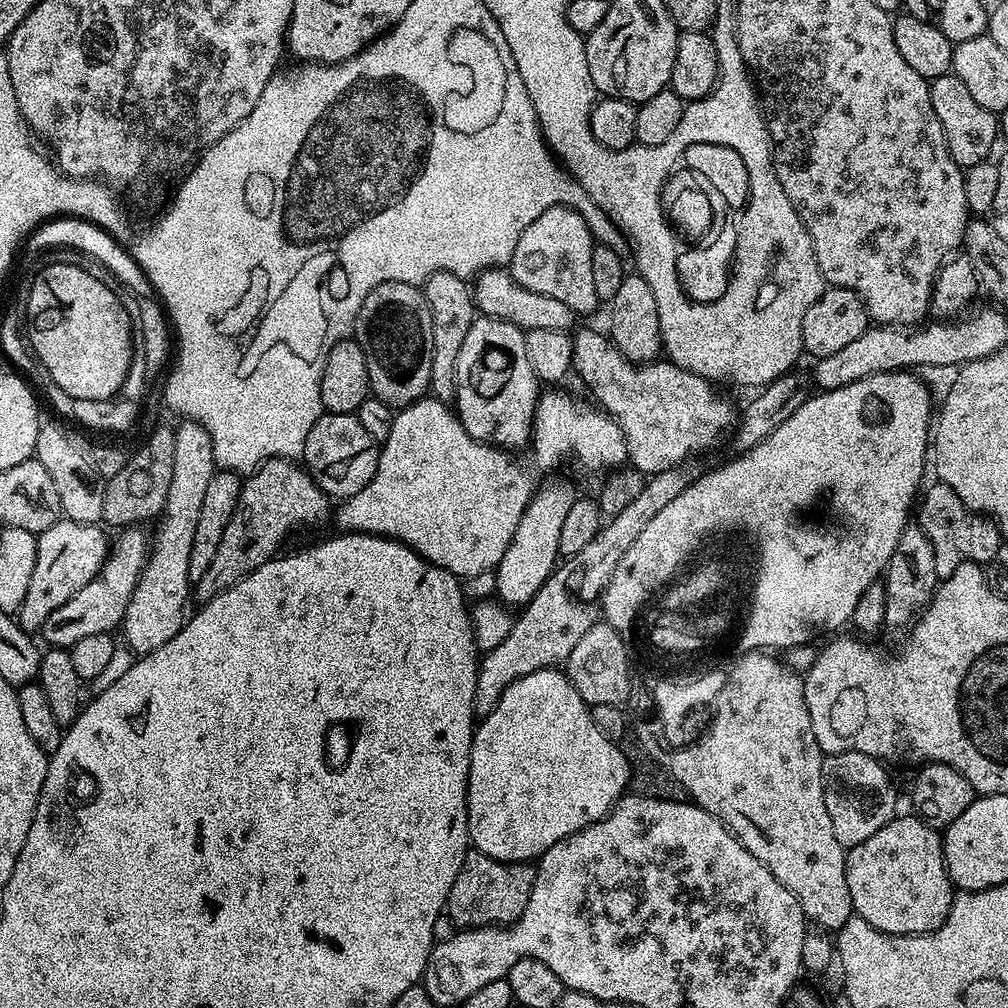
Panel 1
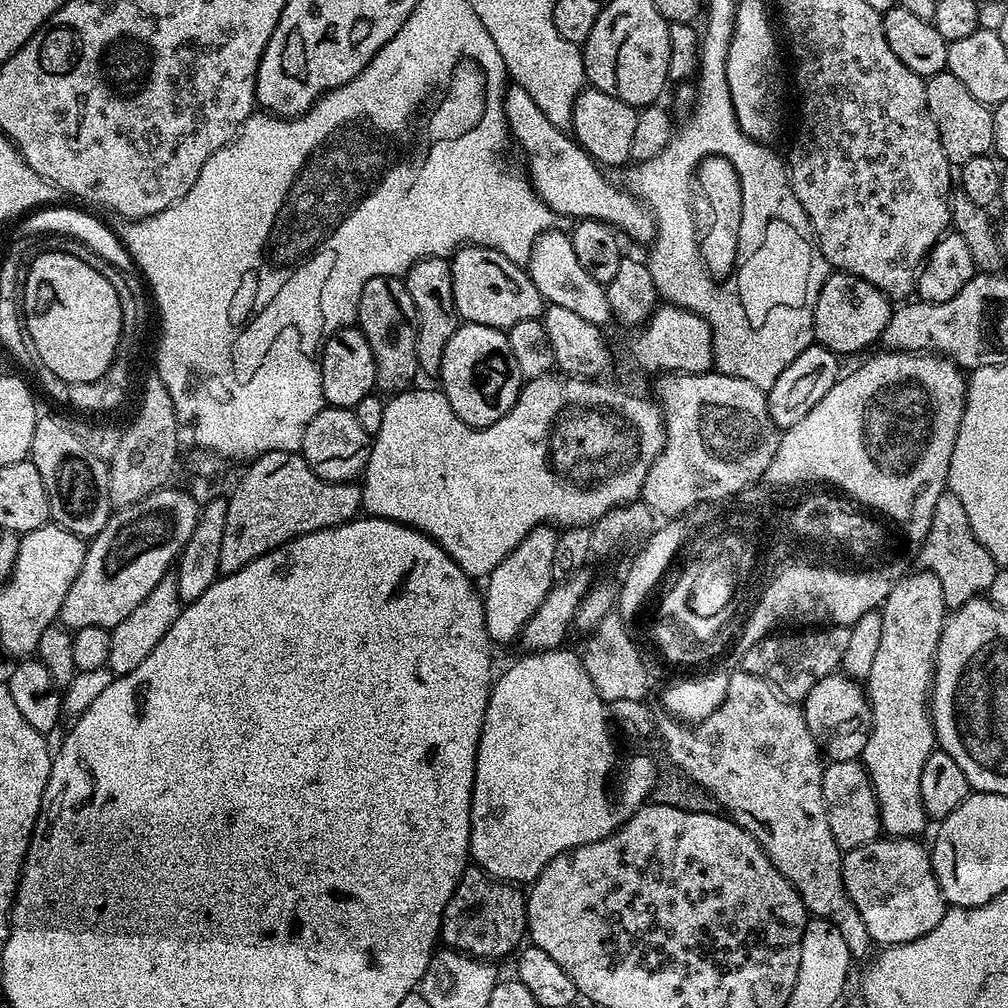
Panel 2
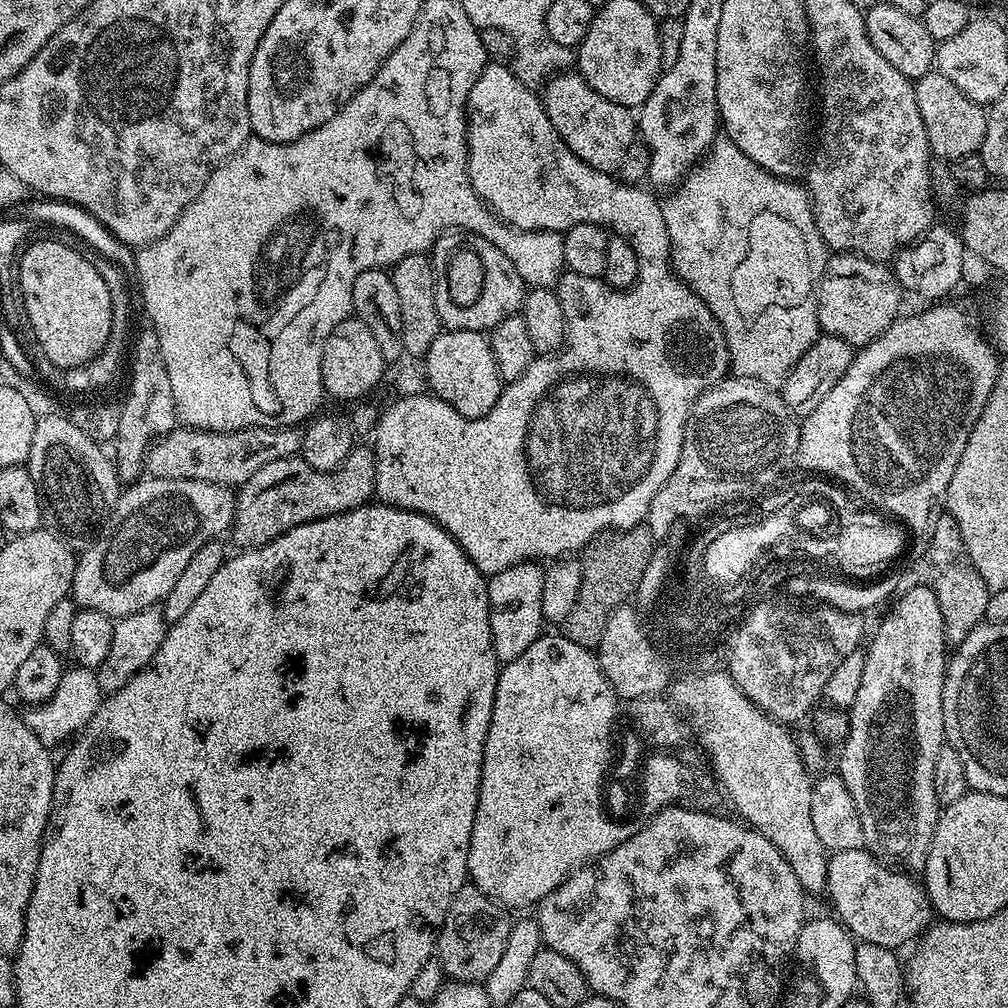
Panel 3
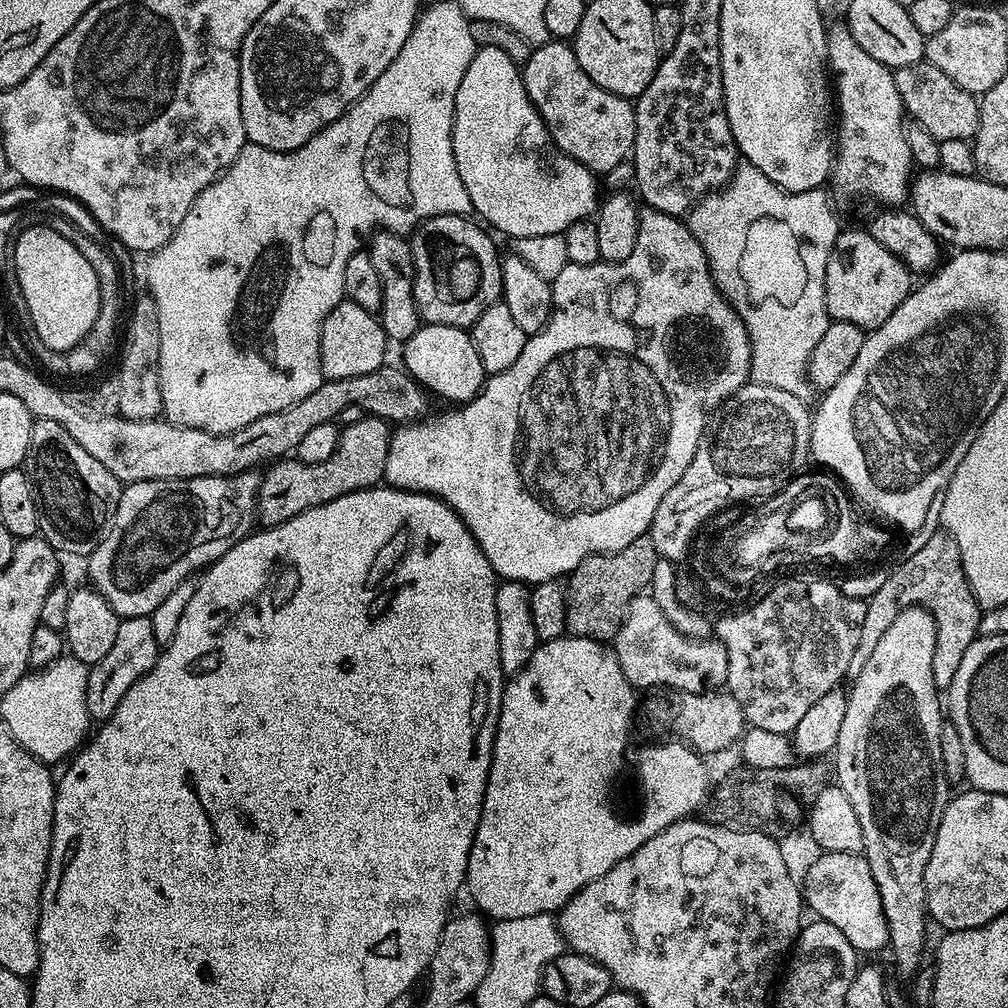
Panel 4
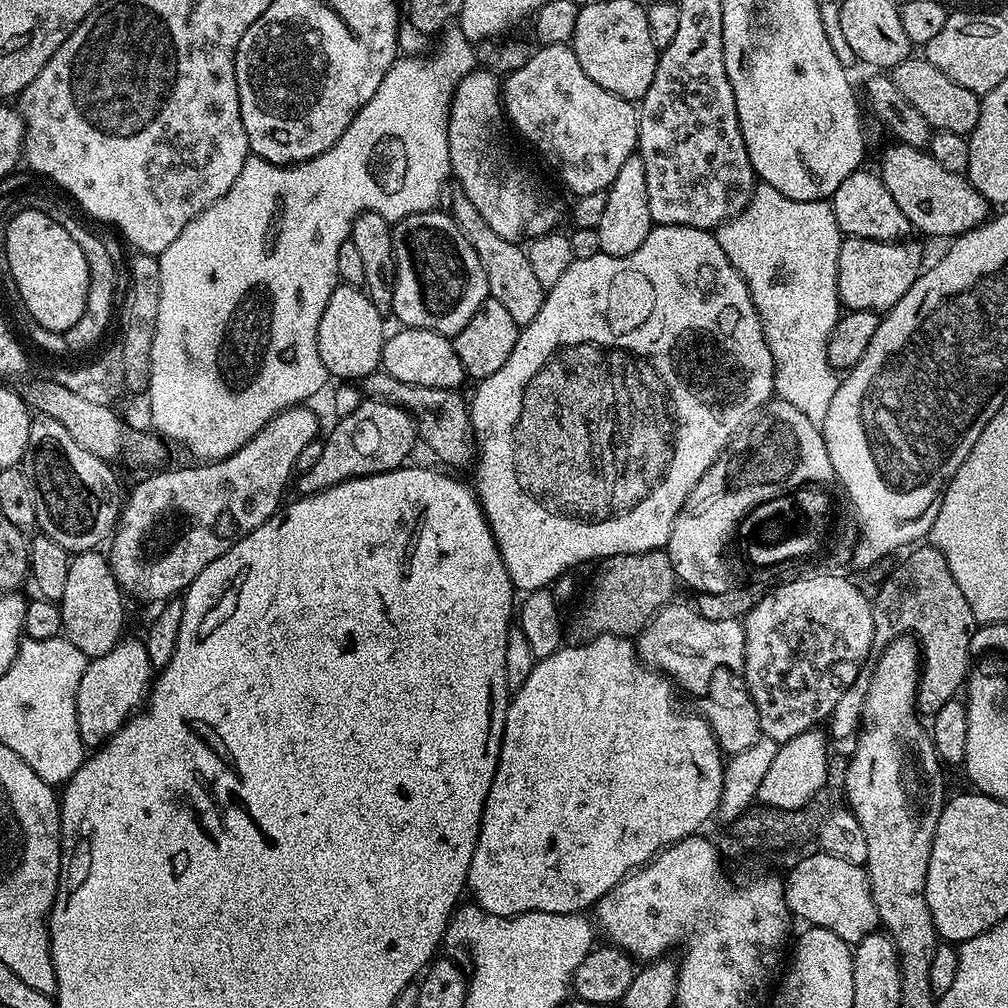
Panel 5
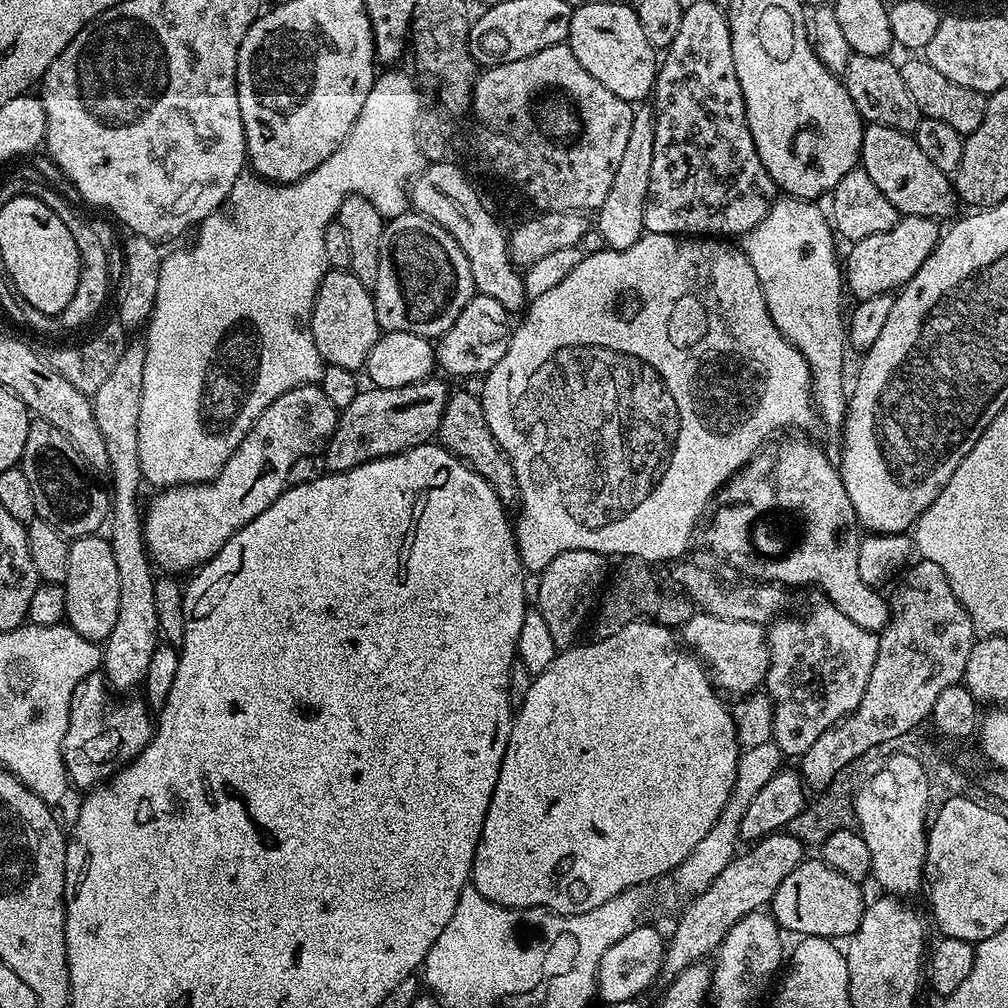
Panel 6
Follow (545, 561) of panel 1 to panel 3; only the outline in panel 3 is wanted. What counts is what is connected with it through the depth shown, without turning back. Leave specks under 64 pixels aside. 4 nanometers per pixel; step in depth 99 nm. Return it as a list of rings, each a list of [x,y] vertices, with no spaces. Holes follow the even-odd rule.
[[[539,563],[515,564],[510,570],[502,570],[488,580],[490,602],[490,634],[494,642],[494,654],[501,665],[514,662],[545,631],[542,614],[542,578],[544,568]]]

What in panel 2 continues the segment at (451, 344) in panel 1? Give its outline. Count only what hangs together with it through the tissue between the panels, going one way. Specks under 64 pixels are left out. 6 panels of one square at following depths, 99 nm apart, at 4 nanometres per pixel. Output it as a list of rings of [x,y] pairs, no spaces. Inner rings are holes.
[[[427,256],[408,269],[406,283],[410,290],[410,298],[414,298],[414,310],[418,322],[418,362],[420,372],[439,373],[442,366],[442,350],[446,350],[446,342],[454,338],[456,329],[462,321],[456,314],[454,306],[454,282],[452,281],[452,265],[445,257]]]

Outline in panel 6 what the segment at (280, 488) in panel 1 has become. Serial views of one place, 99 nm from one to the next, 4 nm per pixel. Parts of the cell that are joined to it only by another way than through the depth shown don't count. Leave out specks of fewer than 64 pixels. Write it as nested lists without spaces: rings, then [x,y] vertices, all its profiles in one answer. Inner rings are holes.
[[[436,379],[419,380],[397,388],[368,386],[361,390],[354,402],[339,413],[334,434],[322,453],[323,467],[328,472],[354,470],[354,466],[429,443],[439,433],[450,395],[450,388]]]

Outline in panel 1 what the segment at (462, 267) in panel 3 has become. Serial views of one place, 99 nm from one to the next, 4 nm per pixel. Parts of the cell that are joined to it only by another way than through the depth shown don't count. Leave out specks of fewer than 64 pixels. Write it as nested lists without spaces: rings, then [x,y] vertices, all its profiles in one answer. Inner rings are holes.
[[[503,267],[483,269],[474,280],[474,299],[476,311],[480,316],[499,318],[514,326],[530,330],[562,330],[568,332],[576,316],[572,313],[573,305],[566,300],[550,298],[546,294],[534,294],[534,290],[526,290],[514,279],[511,271]]]

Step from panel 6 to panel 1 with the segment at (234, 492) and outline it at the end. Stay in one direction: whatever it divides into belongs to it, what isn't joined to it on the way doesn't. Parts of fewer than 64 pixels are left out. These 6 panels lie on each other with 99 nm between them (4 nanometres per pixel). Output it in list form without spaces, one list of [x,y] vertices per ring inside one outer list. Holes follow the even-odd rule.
[[[140,526],[125,528],[117,535],[120,536],[117,540],[111,541],[108,559],[100,567],[100,573],[86,582],[78,594],[62,602],[62,606],[58,606],[58,610],[54,610],[54,614],[50,614],[50,618],[40,624],[39,635],[44,636],[45,645],[70,650],[74,642],[87,638],[89,634],[115,633],[123,625],[126,606],[134,594],[134,586],[142,574],[150,551],[150,536],[144,530]]]

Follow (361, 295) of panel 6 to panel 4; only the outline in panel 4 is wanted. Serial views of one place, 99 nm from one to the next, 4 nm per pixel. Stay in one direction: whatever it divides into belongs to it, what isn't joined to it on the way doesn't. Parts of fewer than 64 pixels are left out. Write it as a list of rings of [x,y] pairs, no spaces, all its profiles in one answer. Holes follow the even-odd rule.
[[[341,300],[328,316],[320,335],[320,365],[325,380],[358,378],[370,374],[372,370],[385,367],[384,351],[390,347],[390,341],[384,334],[377,313],[362,310],[353,300]]]

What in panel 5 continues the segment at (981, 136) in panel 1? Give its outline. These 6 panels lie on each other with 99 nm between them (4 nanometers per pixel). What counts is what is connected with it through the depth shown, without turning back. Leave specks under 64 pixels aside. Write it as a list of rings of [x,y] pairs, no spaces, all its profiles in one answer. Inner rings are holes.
[[[909,58],[903,60],[890,70],[894,86],[898,86],[902,98],[906,98],[906,102],[910,102],[910,106],[914,106],[914,110],[918,110],[918,114],[922,114],[922,118],[926,118],[928,125],[935,131],[949,132],[950,134],[966,137],[971,136],[974,126],[978,126],[981,97],[975,92],[966,90],[966,86],[958,86],[958,82],[950,82],[950,78],[946,78],[946,74],[942,74],[942,70],[938,70],[938,66],[934,66],[927,58],[919,59]]]

